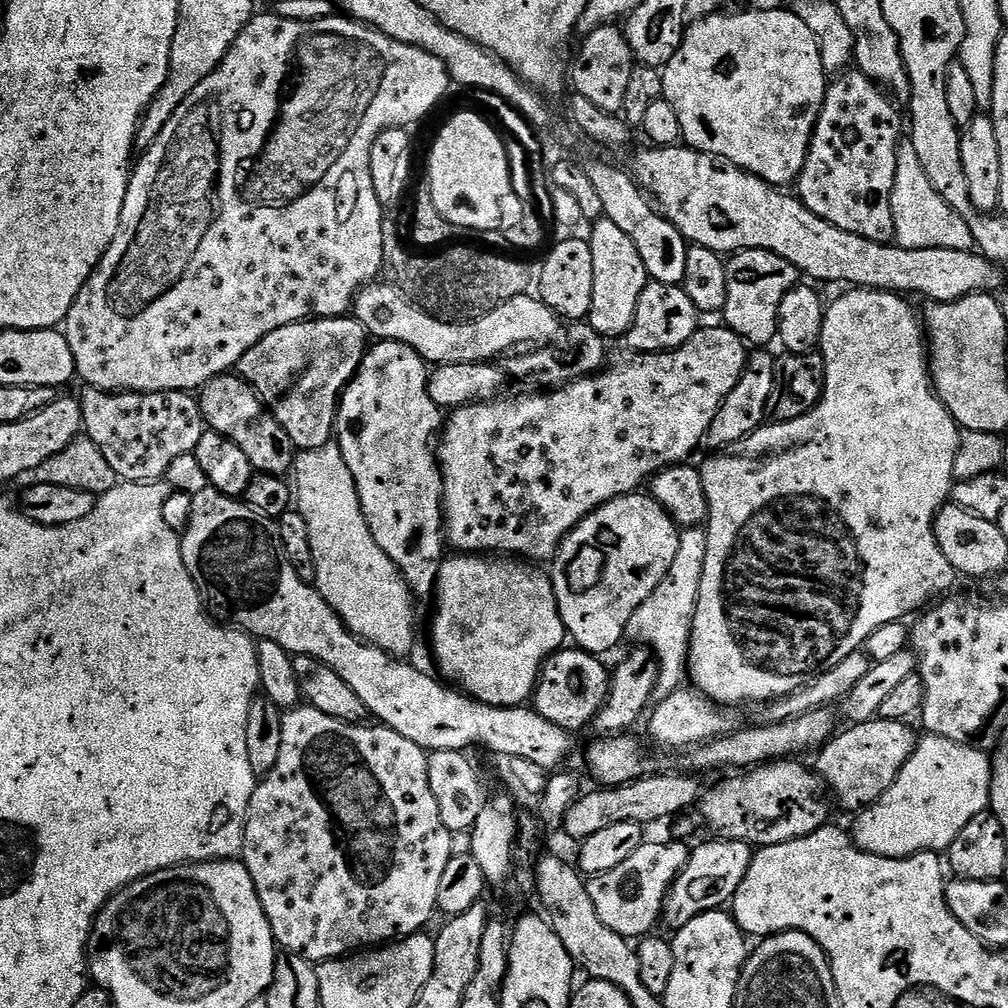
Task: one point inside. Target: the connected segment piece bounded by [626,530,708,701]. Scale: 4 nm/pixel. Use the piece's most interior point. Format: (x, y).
(663, 623)

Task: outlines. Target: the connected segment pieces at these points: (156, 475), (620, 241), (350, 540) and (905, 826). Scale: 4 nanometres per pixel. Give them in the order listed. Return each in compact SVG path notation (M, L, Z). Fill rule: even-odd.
M85 387L78 399L82 406L83 435L102 450L106 462L114 466L114 474L124 482L160 482L167 477L170 462L182 454L196 451L198 441L206 431L200 401L190 392L103 392Z
M598 220L591 225L592 236L587 237L590 254L594 254L594 302L590 302L590 314L586 323L594 326L598 334L605 338L611 336L627 337L634 322L634 310L638 310L638 298L649 284L648 271L642 266L642 257L630 242L630 238L614 222Z
M329 442L320 448L297 451L295 476L294 500L302 518L306 518L310 550L314 550L316 591L355 636L391 656L407 657L416 640L414 597L398 566L386 558L382 546L370 534L354 486L354 474L350 474L350 466L342 458L340 445Z
M928 734L917 743L914 754L908 759L906 766L902 766L898 778L894 778L894 786L890 786L886 794L878 798L878 802L874 802L855 817L856 825L850 828L850 835L857 848L875 856L897 860L916 852L940 854L947 850L954 838L958 838L962 826L966 826L970 818L989 807L991 799L992 762L989 753Z

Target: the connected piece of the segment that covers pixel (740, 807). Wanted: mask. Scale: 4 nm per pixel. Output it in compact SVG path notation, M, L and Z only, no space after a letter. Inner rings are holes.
M785 758L757 766L743 774L732 774L729 780L716 784L712 789L705 791L698 801L700 812L704 820L713 828L717 837L725 840L741 840L753 846L765 844L781 844L797 840L803 836L814 834L814 830L825 827L828 820L828 804L830 793L824 787L824 781L816 775L811 767L796 764L795 759Z

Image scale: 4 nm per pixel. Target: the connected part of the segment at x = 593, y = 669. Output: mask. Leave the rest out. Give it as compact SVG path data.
M565 646L545 662L536 682L534 710L546 722L554 722L563 732L577 734L591 725L608 700L612 685L610 668L599 655L584 651L579 646Z

